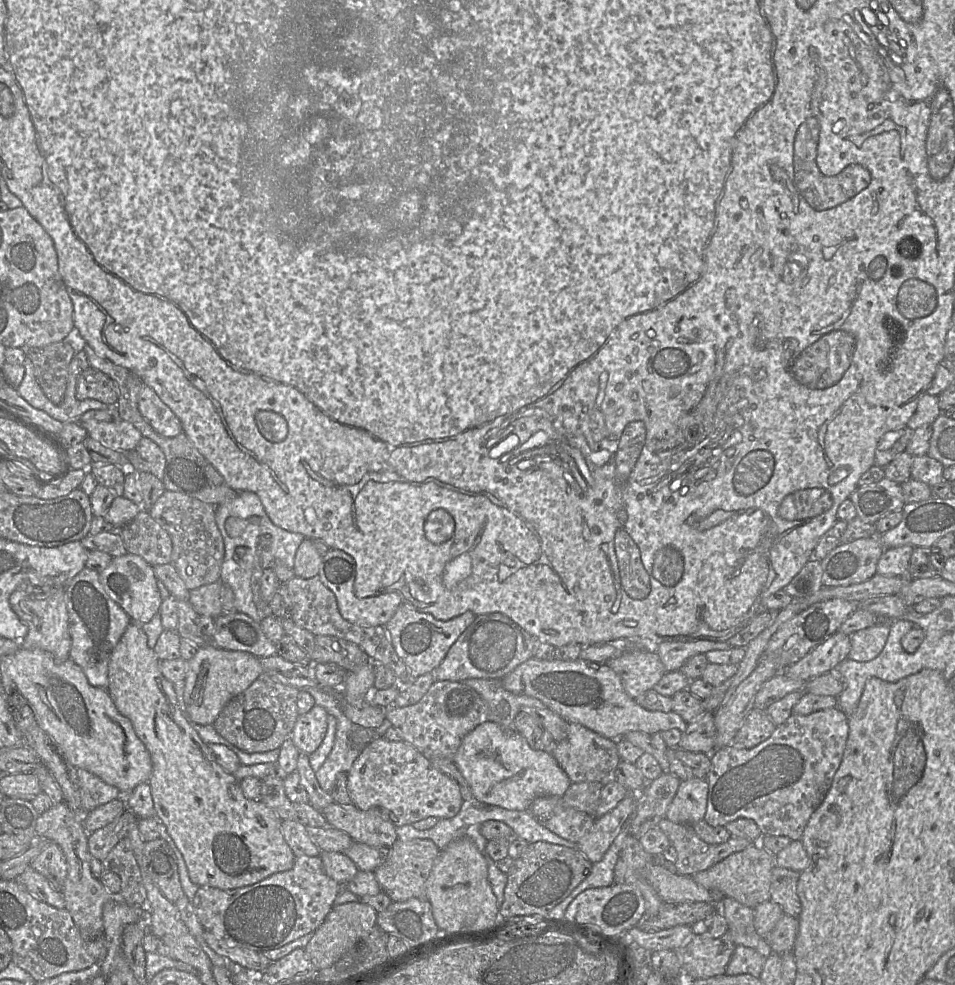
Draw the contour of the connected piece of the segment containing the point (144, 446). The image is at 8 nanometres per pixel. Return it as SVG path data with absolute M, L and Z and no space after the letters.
M142 437L128 455L128 467L134 472L147 472L162 480L166 467L163 450L151 439Z

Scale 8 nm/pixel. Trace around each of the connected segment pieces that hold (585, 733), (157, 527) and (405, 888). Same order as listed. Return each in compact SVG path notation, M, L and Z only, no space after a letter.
M569 723L567 737L556 743L551 755L569 777L571 783L599 782L603 786L616 780L616 769L621 761L617 740L608 739L578 723Z
M142 509L130 522L119 529L128 553L142 557L150 565L171 562L172 541L165 529Z
M397 839L389 848L386 861L374 871L382 891L392 902L404 902L410 898L426 899L426 880L440 851L429 839Z

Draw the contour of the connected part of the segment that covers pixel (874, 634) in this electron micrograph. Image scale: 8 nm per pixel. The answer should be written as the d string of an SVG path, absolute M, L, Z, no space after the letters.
M880 621L850 635L848 659L867 662L877 657L883 650L890 632L891 621Z

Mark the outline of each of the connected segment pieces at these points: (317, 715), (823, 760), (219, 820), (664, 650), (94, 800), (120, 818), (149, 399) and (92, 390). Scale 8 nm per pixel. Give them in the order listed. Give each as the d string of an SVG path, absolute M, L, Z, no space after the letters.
M319 705L298 716L290 737L300 753L310 755L318 749L327 731L327 718L328 712Z
M836 706L809 715L791 715L777 726L771 736L750 749L729 745L711 754L707 810L704 821L712 827L723 827L740 818L753 820L762 836L785 836L800 840L813 812L823 802L838 770L848 737L848 717Z
M133 622L126 628L112 651L108 665L108 692L117 710L127 717L150 753L152 773L148 780L155 818L163 823L182 854L191 881L198 885L231 890L260 882L270 875L290 870L295 855L286 843L282 820L260 800L247 799L239 781L216 761L208 744L202 741L178 705L174 684L160 670L160 659L148 646L141 624Z
M668 641L653 646L659 655L666 672L680 670L682 665L696 654L705 654L711 650L729 650L732 647L725 642L712 641Z
M77 769L81 793L82 813L121 798L121 791L85 769Z
M126 808L110 824L88 835L88 848L91 855L103 861L116 844L127 837L132 824L137 823L138 817Z
M144 385L141 389L138 408L141 415L160 435L175 437L183 432L180 419L151 387Z
M90 366L78 378L76 397L78 400L95 399L109 406L116 406L118 386L108 375Z

